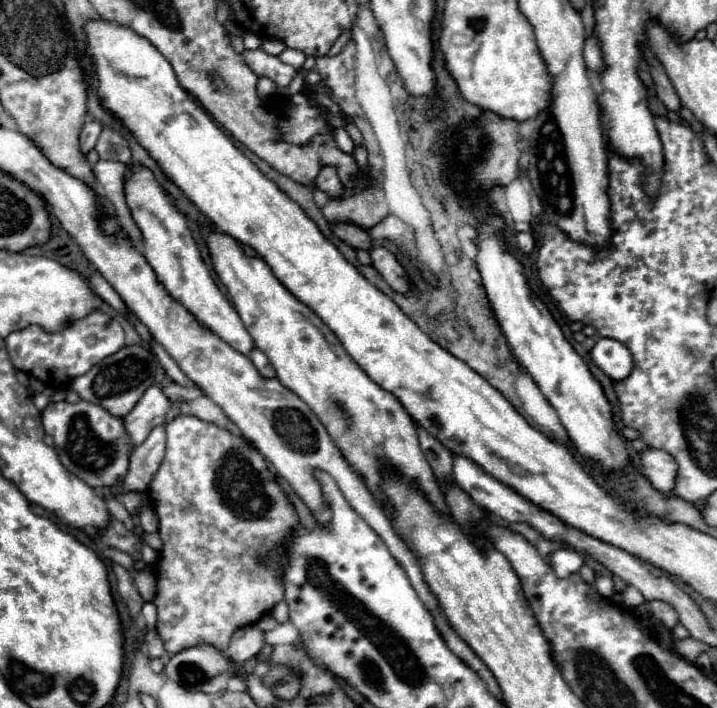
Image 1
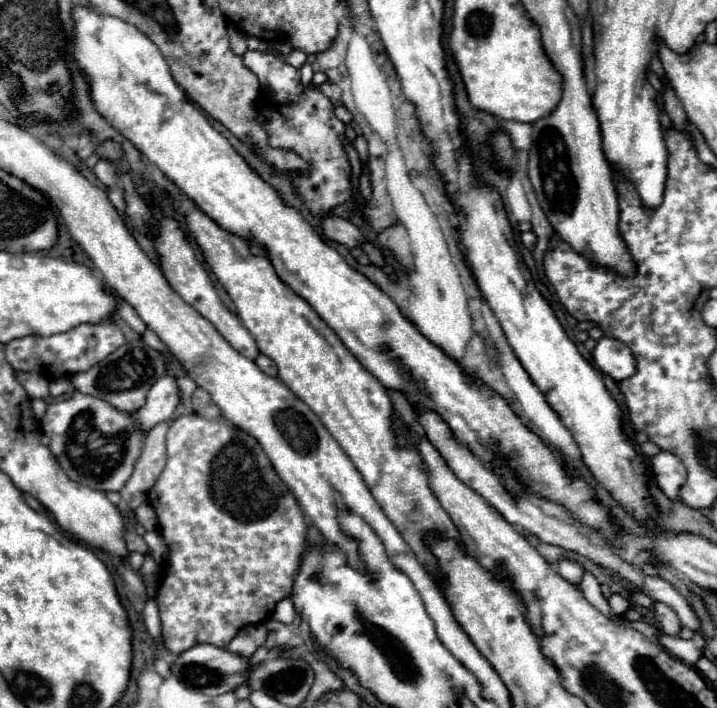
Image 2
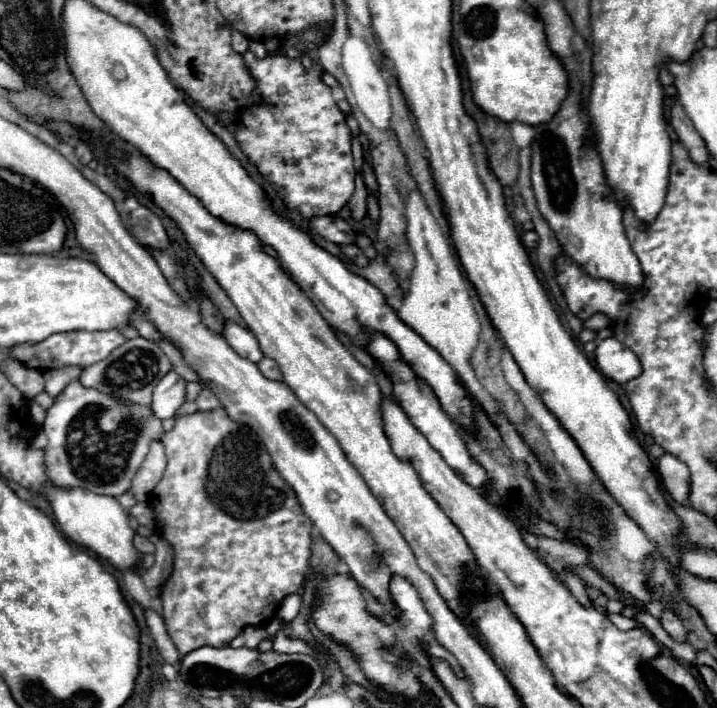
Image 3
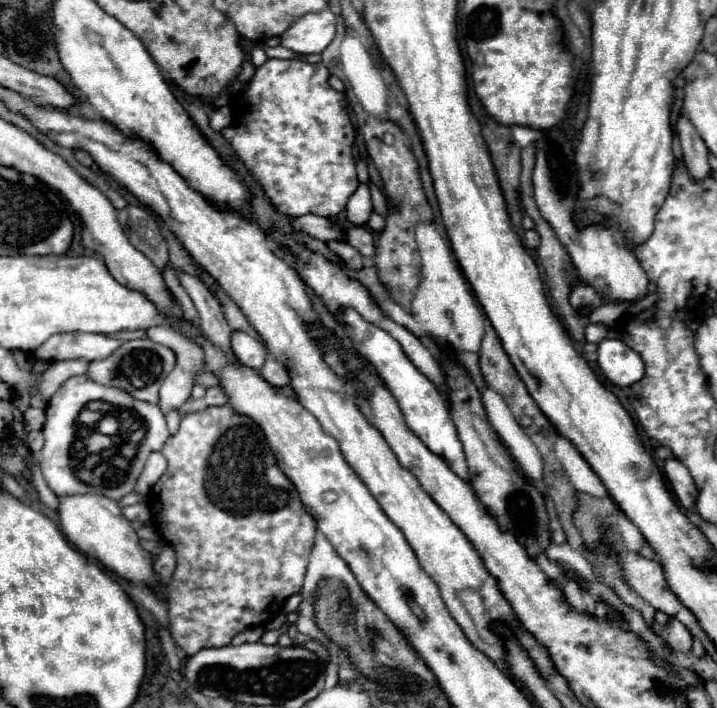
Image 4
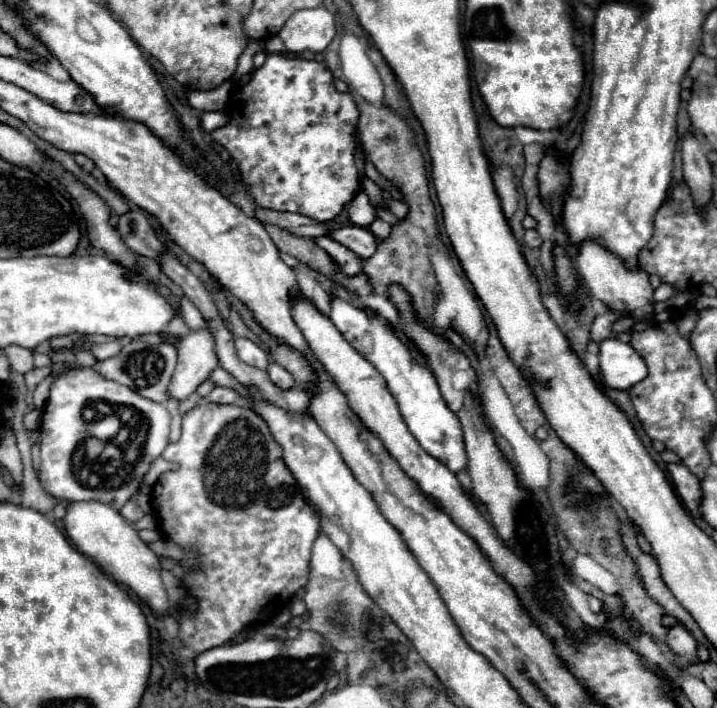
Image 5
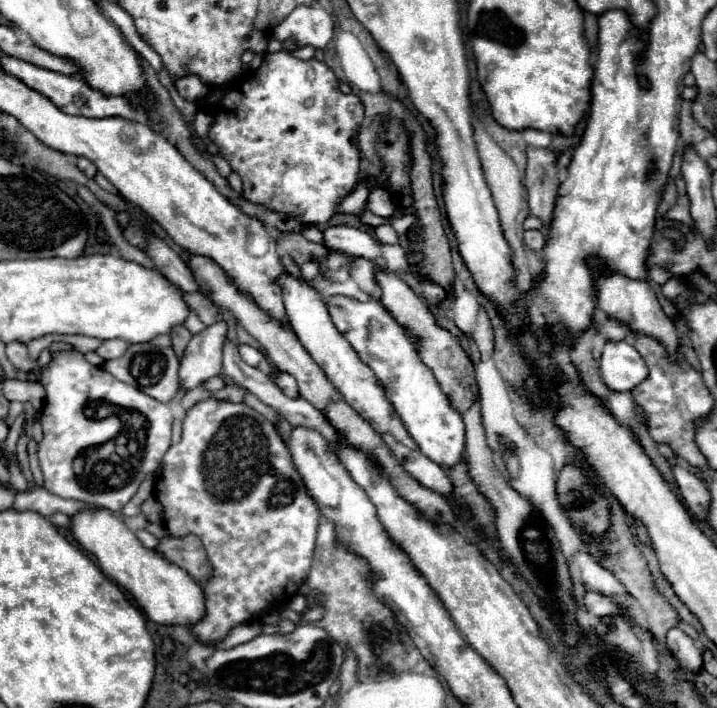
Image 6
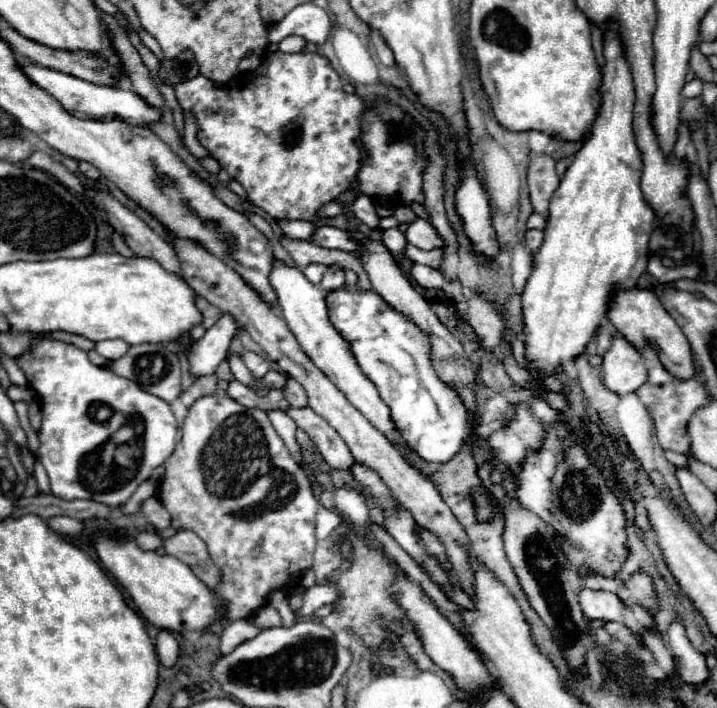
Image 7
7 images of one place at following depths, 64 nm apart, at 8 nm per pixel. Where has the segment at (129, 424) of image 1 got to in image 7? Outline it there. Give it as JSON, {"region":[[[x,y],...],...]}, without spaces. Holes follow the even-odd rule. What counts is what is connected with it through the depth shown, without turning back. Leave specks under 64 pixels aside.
{"region":[[[222,314],[220,320],[210,330],[206,330],[202,340],[192,342],[188,362],[194,376],[216,372],[218,364],[228,356],[232,338],[238,332],[238,328],[240,322],[232,314]]]}

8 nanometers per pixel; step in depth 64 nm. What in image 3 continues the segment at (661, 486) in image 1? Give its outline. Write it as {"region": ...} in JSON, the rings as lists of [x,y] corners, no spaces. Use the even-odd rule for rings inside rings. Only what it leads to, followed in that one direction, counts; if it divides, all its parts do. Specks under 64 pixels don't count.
{"region":[[[664,454],[658,460],[658,468],[660,468],[662,484],[670,492],[670,496],[678,504],[690,506],[690,500],[688,500],[688,492],[690,492],[690,472],[688,472],[688,466],[684,462],[676,460],[676,456]]]}

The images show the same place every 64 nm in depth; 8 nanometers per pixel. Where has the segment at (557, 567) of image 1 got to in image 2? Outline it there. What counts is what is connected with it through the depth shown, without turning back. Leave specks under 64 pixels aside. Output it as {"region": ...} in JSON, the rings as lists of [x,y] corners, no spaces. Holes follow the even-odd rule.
{"region":[[[560,560],[558,566],[556,566],[556,570],[558,570],[558,574],[560,574],[564,580],[568,580],[568,582],[574,584],[574,586],[578,586],[578,584],[582,582],[584,570],[582,570],[582,566],[580,566],[578,562],[574,562],[574,560]]]}

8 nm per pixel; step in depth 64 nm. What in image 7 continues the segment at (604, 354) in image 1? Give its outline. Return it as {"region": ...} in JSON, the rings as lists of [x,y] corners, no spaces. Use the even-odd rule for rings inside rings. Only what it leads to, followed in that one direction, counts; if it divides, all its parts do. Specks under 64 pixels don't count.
{"region":[[[620,334],[612,338],[612,346],[604,356],[602,370],[604,386],[618,396],[636,392],[636,388],[640,388],[640,384],[644,384],[648,378],[642,354]]]}

